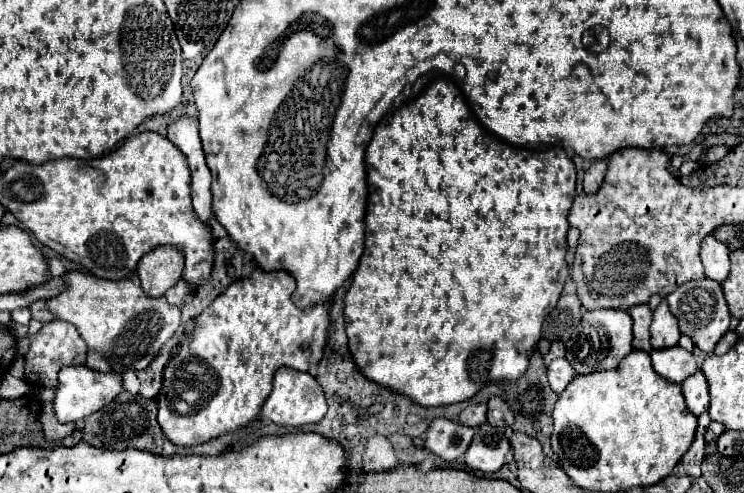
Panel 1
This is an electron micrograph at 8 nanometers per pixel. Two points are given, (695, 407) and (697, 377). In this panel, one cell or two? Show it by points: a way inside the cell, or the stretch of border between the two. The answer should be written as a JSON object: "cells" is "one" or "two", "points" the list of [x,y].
{"cells":"one","points":[[692,401]]}

